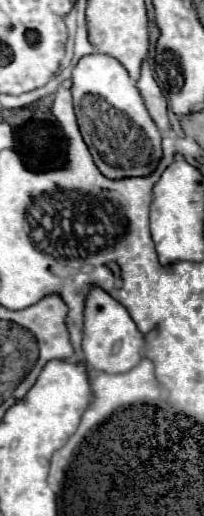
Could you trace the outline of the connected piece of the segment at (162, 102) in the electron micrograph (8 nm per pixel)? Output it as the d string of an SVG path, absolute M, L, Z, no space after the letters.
M144 60L144 64L142 64L142 76L138 80L138 90L142 92L146 108L152 116L152 120L156 122L156 126L160 130L168 130L170 124L168 124L168 114L166 114L166 98L158 86L158 82L152 76L148 60Z

